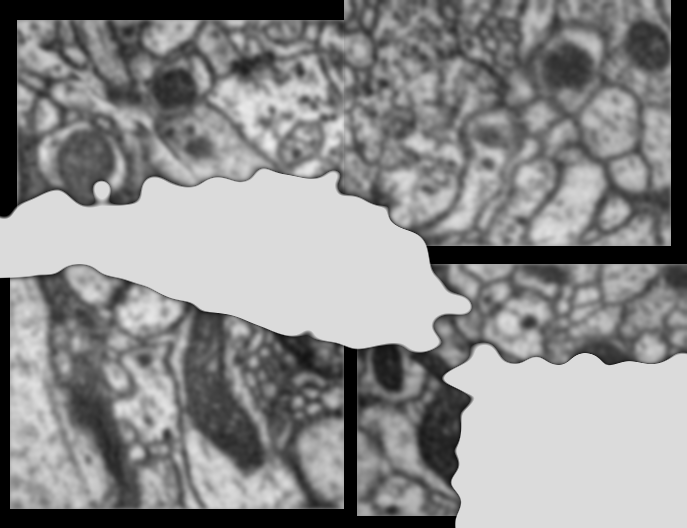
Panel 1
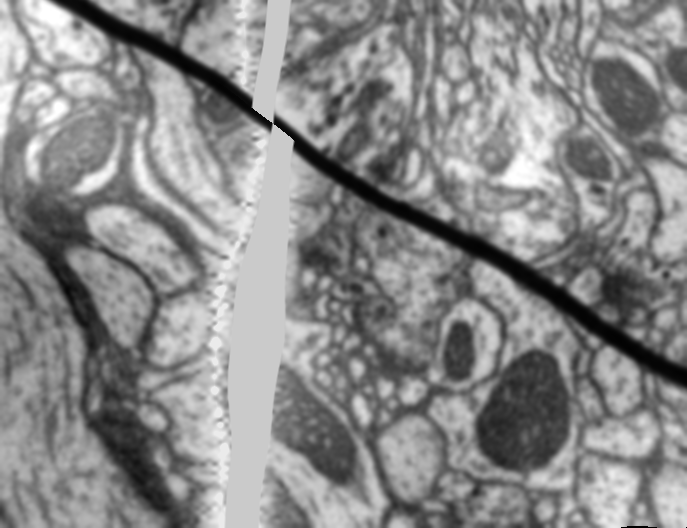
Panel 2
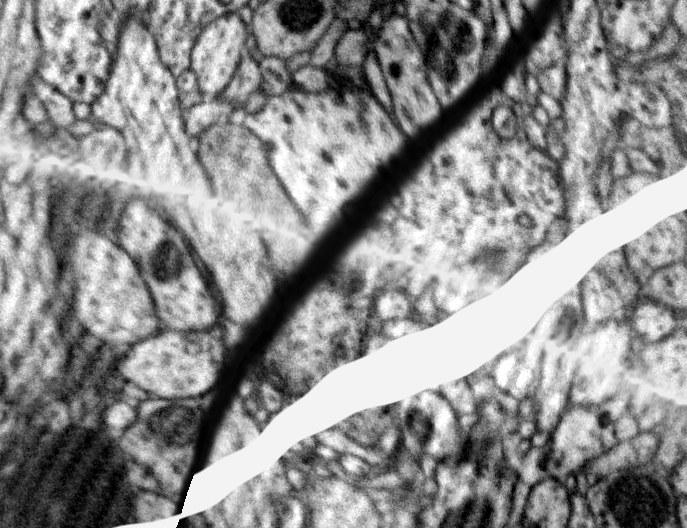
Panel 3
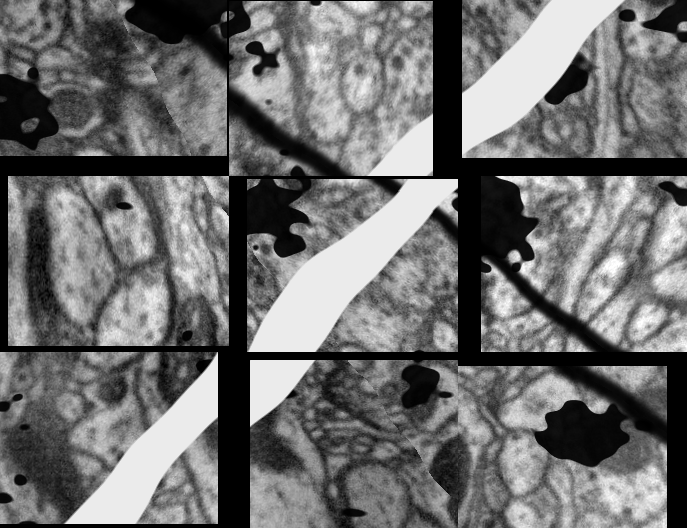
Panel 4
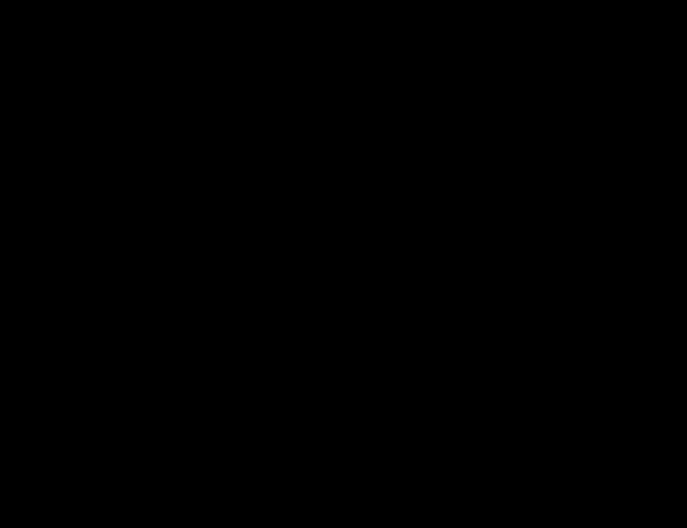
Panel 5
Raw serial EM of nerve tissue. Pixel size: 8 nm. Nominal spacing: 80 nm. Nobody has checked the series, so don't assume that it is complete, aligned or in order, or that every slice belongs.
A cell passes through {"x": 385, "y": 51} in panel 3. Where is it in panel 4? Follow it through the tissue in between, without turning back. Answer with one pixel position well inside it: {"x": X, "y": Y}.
{"x": 330, "y": 25}

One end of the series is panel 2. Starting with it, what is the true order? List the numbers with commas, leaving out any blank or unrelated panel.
2, 1, 4, 3

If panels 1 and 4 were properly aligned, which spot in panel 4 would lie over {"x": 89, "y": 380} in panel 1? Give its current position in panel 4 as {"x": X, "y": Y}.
{"x": 52, "y": 417}

